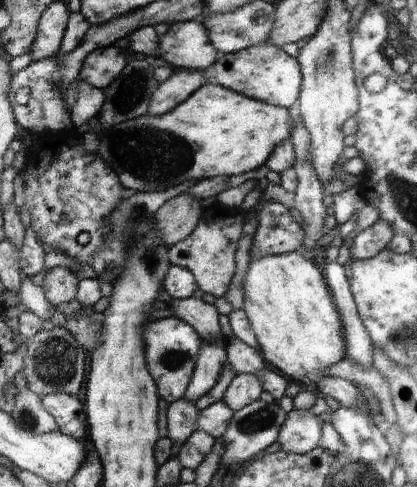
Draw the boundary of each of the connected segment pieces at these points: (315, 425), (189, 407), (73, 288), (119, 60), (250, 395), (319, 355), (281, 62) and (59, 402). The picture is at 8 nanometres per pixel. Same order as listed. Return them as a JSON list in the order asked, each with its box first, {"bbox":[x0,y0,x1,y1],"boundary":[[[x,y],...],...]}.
[{"bbox":[277,409,322,455],"boundary":[[[294,409],[287,414],[277,442],[285,452],[304,455],[319,446],[322,428],[320,414]]]},{"bbox":[168,399,199,444],"boundary":[[[180,399],[168,408],[168,436],[173,443],[184,444],[197,430],[199,412],[192,402]]]},{"bbox":[41,267,79,309],"boundary":[[[55,267],[46,271],[41,288],[48,303],[59,309],[78,299],[79,280],[70,269]]]},{"bbox":[79,47,127,90],"boundary":[[[107,47],[93,51],[84,60],[79,80],[95,88],[106,90],[125,68],[127,58],[124,49]]]},{"bbox":[223,373,264,412],"boundary":[[[240,373],[232,378],[223,400],[233,412],[237,412],[240,408],[259,400],[263,391],[264,388],[258,376],[251,373]]]},{"bbox":[243,251,346,390],"boundary":[[[299,251],[280,255],[266,254],[260,255],[258,260],[250,258],[243,286],[243,310],[258,340],[258,351],[263,356],[264,362],[280,370],[284,376],[294,378],[296,383],[302,380],[300,385],[303,387],[315,390],[314,382],[322,380],[322,376],[326,375],[324,370],[346,357],[346,342],[340,312],[334,305],[324,273]]]},{"bbox":[212,42,301,108],"boundary":[[[264,42],[251,48],[218,58],[212,69],[216,72],[216,82],[229,90],[244,94],[268,104],[290,108],[299,98],[301,71],[298,60],[288,56],[281,47]]]},{"bbox":[41,392,86,441],"boundary":[[[64,392],[48,394],[41,398],[42,407],[54,418],[59,432],[80,441],[86,434],[84,406],[76,396]]]}]

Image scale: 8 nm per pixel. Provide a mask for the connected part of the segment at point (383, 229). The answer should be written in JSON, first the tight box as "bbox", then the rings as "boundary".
{"bbox":[349,218,396,260],"boundary":[[[380,218],[366,230],[358,232],[358,235],[350,241],[352,248],[349,249],[349,252],[352,253],[352,258],[355,260],[373,258],[387,248],[394,236],[396,236],[396,232],[394,232],[392,224],[386,222],[384,218]]]}

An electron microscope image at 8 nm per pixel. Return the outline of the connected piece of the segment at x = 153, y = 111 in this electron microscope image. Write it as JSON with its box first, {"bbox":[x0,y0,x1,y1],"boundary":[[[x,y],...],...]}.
{"bbox":[146,69,206,116],"boundary":[[[174,69],[172,76],[159,84],[152,94],[146,115],[162,116],[162,114],[168,114],[170,110],[174,110],[178,104],[182,104],[206,82],[202,73],[202,71],[196,70]]]}

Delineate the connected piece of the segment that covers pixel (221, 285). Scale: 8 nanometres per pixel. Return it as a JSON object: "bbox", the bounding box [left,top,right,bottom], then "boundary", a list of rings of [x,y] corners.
{"bbox":[168,202,245,298],"boundary":[[[218,202],[204,208],[200,222],[192,234],[168,248],[170,265],[186,268],[194,276],[197,288],[208,298],[224,297],[228,292],[228,284],[235,275],[235,254],[244,221],[245,216],[241,208],[229,209]]]}

